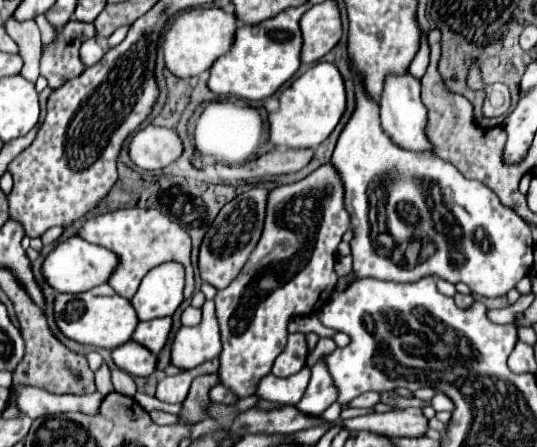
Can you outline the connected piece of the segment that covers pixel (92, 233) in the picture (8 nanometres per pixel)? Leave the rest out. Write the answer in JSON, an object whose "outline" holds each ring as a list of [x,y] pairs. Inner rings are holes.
{"outline":[[[120,209],[108,215],[98,215],[96,219],[86,221],[86,225],[80,229],[78,237],[108,247],[110,251],[116,251],[120,257],[120,265],[114,271],[112,279],[110,279],[110,287],[126,297],[132,299],[142,277],[156,265],[166,263],[166,261],[178,261],[184,265],[186,269],[186,291],[188,291],[188,299],[192,297],[194,291],[194,271],[190,265],[190,235],[174,221],[170,221],[166,215],[162,215],[156,209]]]}

